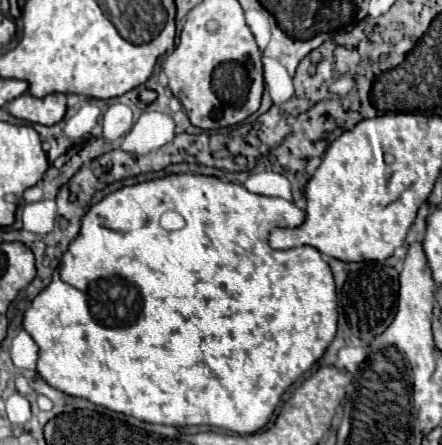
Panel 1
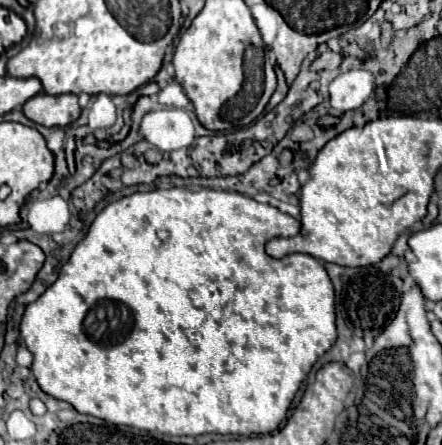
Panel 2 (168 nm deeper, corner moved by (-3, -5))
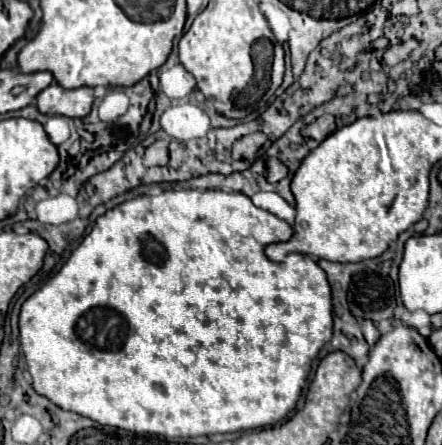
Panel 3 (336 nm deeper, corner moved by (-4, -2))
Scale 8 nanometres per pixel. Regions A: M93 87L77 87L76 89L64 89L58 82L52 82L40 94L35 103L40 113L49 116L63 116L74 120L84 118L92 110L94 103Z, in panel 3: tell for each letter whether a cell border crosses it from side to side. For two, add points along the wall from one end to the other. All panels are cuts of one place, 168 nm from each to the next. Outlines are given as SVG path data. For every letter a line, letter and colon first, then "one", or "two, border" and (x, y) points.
A: one

